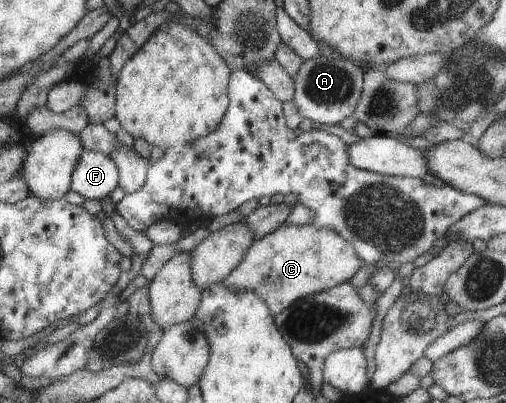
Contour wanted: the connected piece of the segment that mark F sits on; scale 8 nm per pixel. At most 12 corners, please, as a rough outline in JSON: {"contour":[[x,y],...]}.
{"contour":[[84,150],[70,189],[83,199],[109,197],[118,185],[115,161]]}

